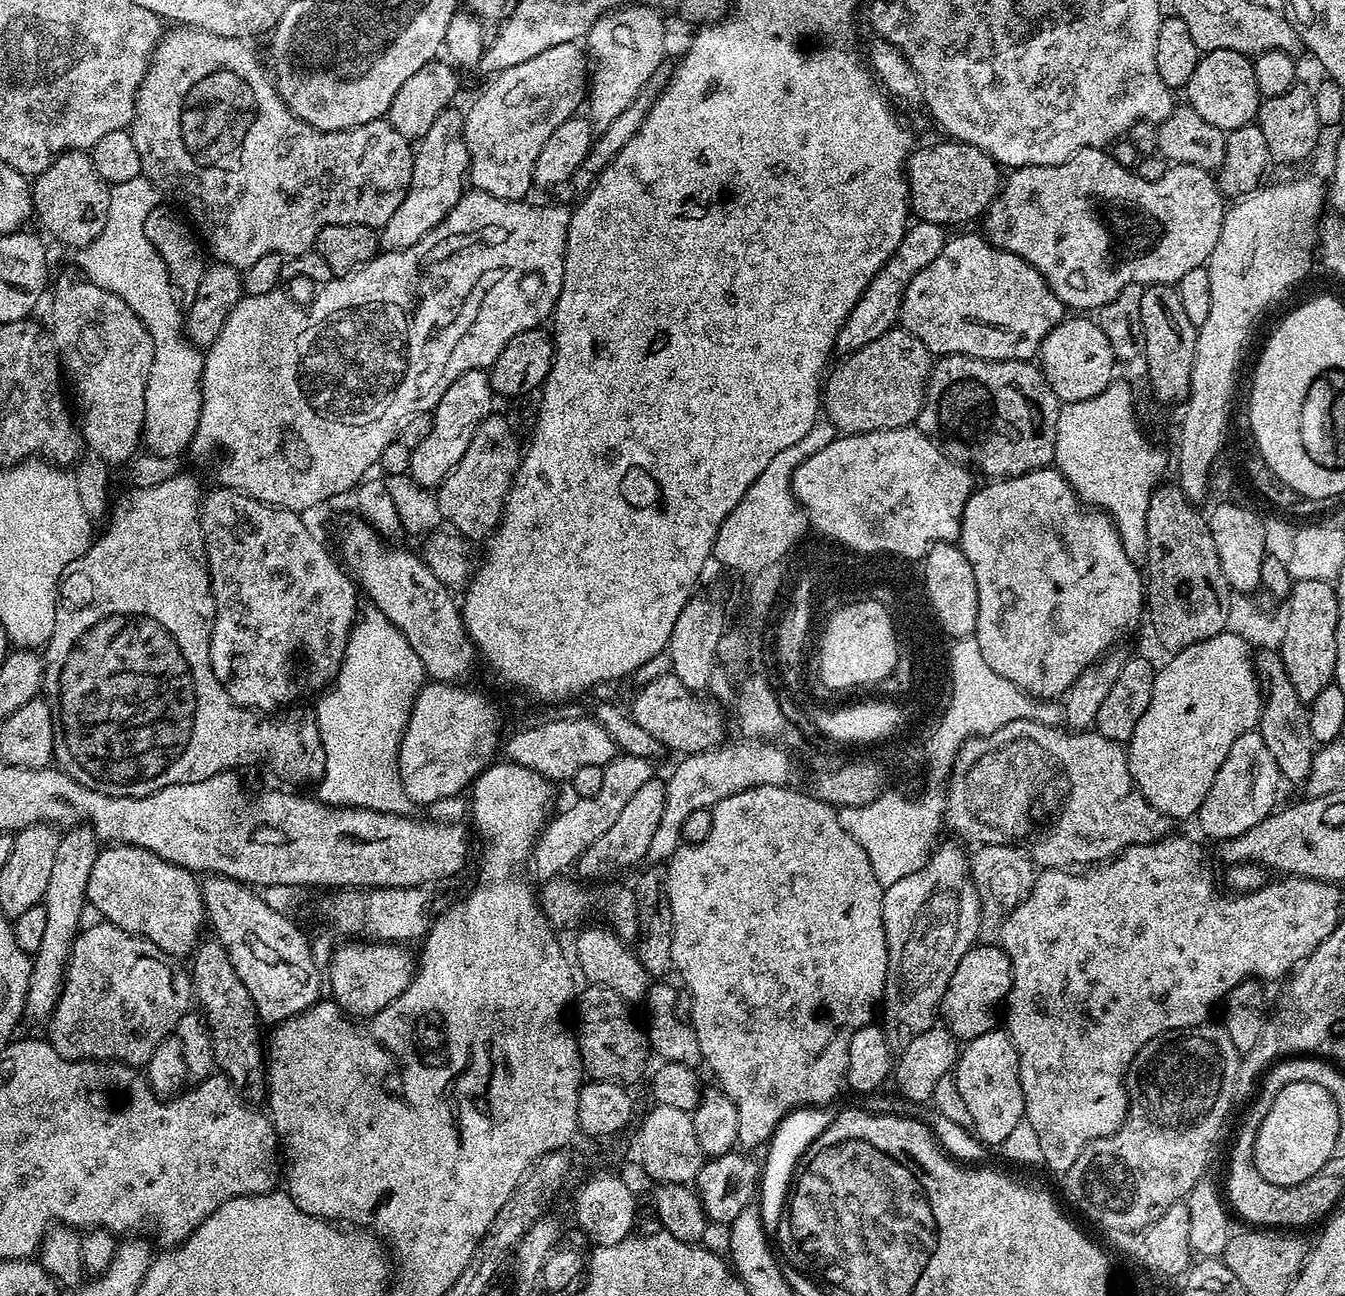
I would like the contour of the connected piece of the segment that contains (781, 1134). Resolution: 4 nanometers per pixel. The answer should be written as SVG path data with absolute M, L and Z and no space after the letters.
M809 1106L789 1112L788 1117L777 1126L772 1139L766 1145L768 1157L762 1160L762 1175L758 1181L758 1209L761 1222L768 1234L775 1233L781 1227L786 1211L788 1194L796 1174L796 1163L806 1154L806 1150L828 1128L830 1116L823 1107Z

